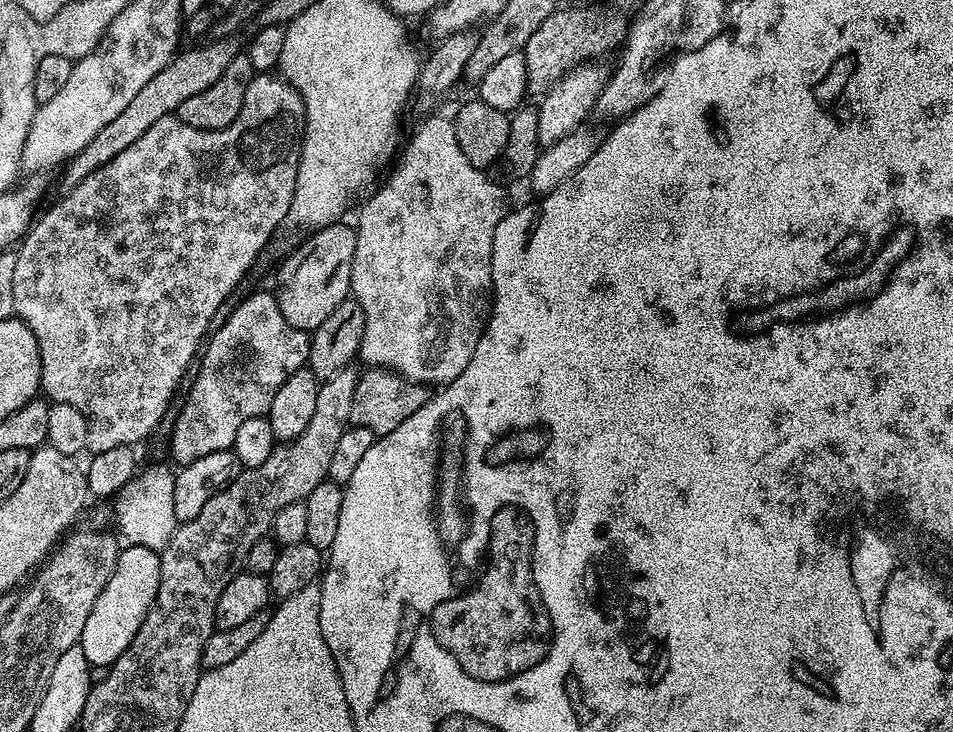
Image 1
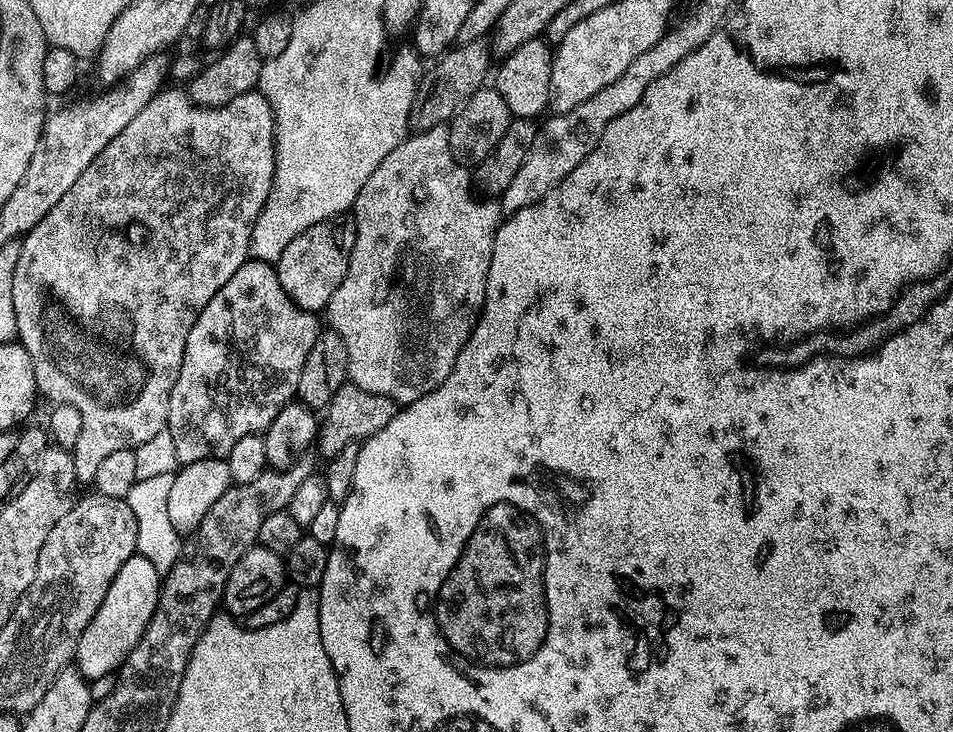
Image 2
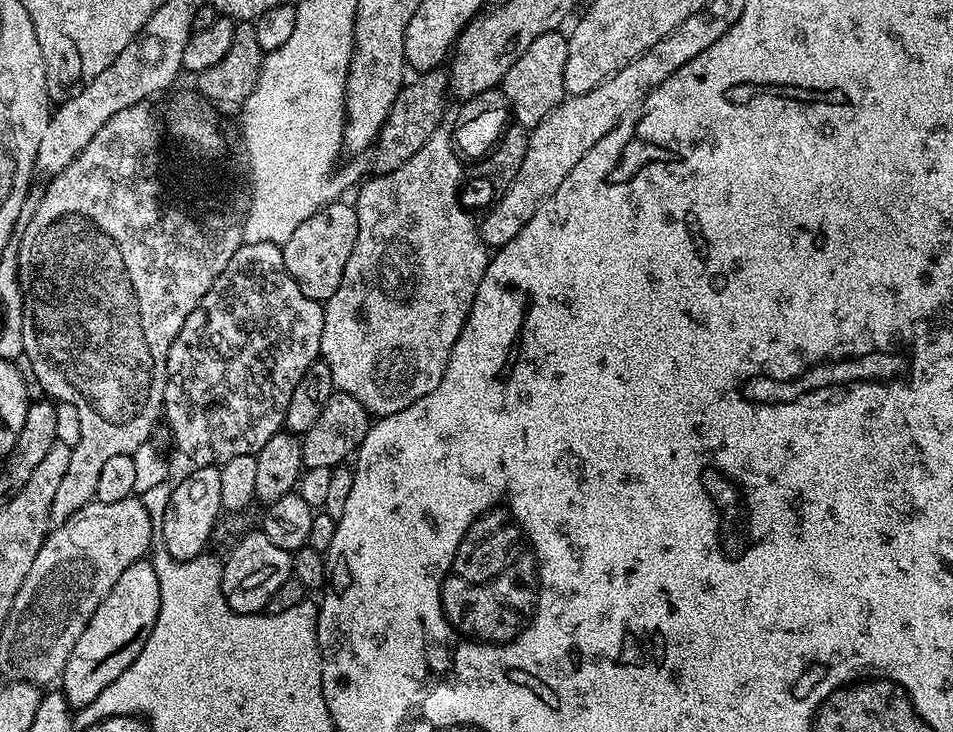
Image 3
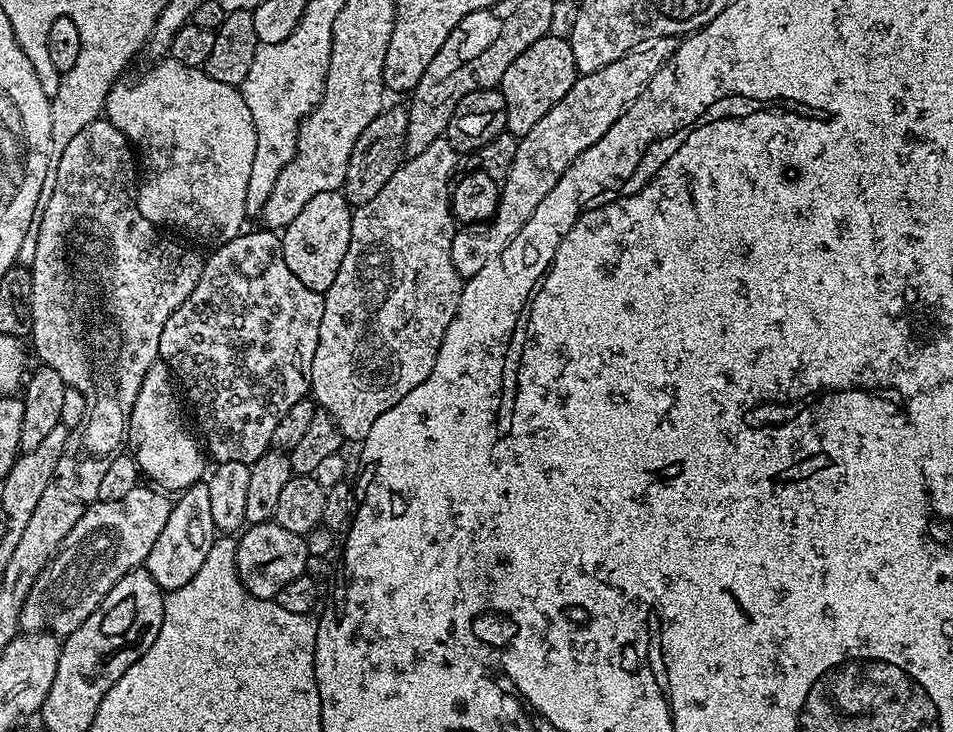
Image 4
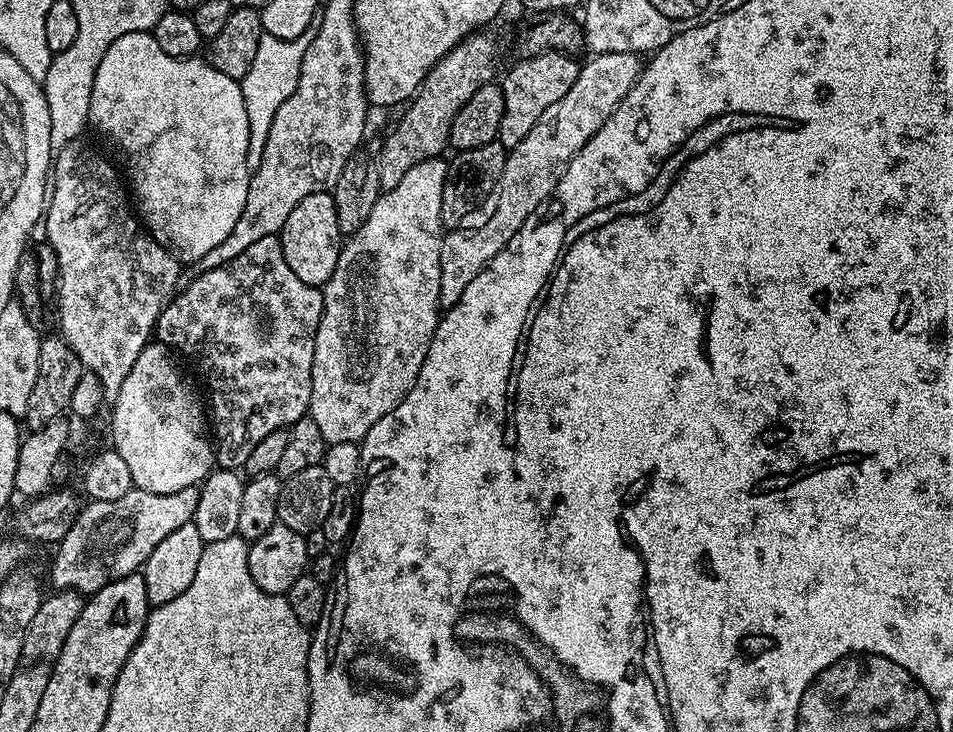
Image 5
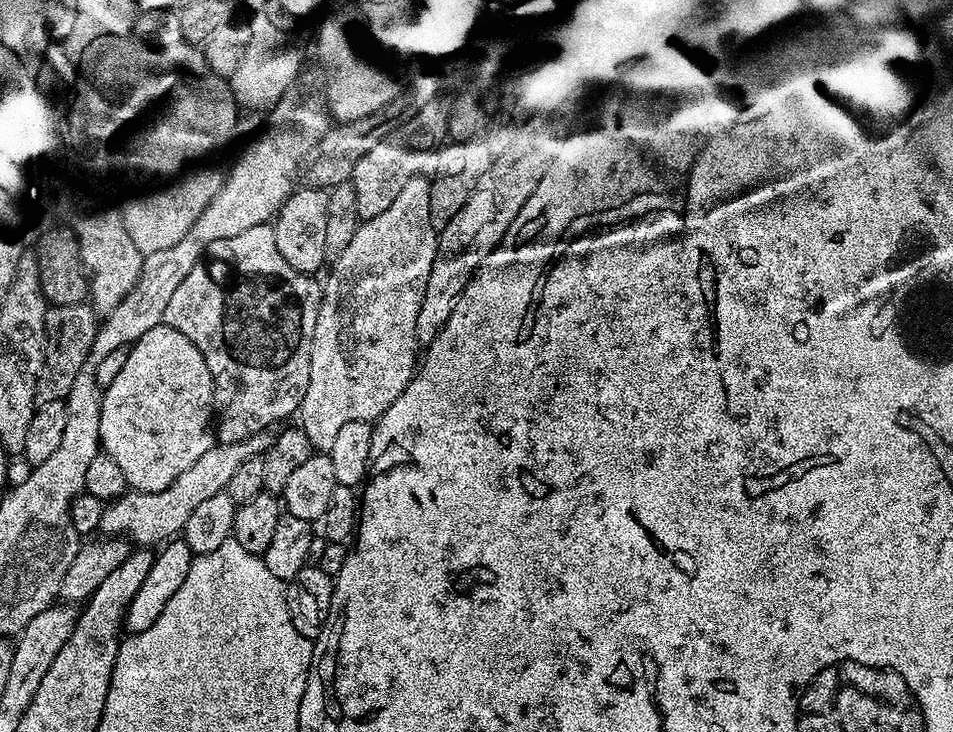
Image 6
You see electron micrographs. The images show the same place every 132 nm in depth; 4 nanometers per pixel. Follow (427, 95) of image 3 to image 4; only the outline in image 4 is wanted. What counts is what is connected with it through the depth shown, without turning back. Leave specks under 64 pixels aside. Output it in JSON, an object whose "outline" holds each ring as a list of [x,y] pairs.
{"outline":[[[385,107],[383,112],[362,130],[362,138],[354,146],[354,154],[350,154],[350,166],[346,166],[346,178],[342,189],[344,197],[349,204],[359,206],[370,202],[390,182],[390,178],[400,169],[402,161],[405,159],[404,143],[406,142],[406,130],[408,129],[408,109]]]}

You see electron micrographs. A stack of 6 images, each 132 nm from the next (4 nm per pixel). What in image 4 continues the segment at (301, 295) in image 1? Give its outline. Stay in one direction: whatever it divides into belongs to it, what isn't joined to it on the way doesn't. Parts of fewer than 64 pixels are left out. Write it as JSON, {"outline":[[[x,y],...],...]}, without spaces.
{"outline":[[[343,191],[314,194],[314,198],[302,206],[298,218],[283,229],[286,266],[290,266],[294,278],[298,278],[302,286],[310,286],[310,290],[321,294],[334,286],[334,278],[338,278],[338,270],[342,270],[342,258],[346,258],[346,250],[350,250],[353,211]]]}

